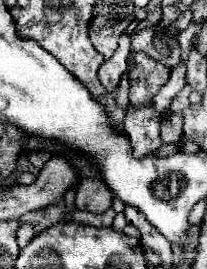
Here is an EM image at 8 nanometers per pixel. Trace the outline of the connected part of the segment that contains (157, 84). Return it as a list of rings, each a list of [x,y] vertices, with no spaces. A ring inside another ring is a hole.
[[[137,53],[135,69],[131,69],[127,73],[127,77],[129,77],[129,85],[131,85],[129,101],[133,105],[145,105],[167,83],[169,69],[163,63],[147,57],[145,53]]]

